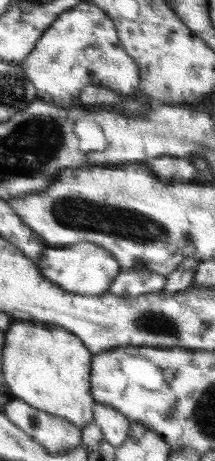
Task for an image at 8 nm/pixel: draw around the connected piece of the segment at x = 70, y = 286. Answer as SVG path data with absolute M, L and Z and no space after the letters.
M81 241L69 246L53 246L36 262L41 274L69 292L81 295L99 295L108 291L121 270L120 262L103 246Z

